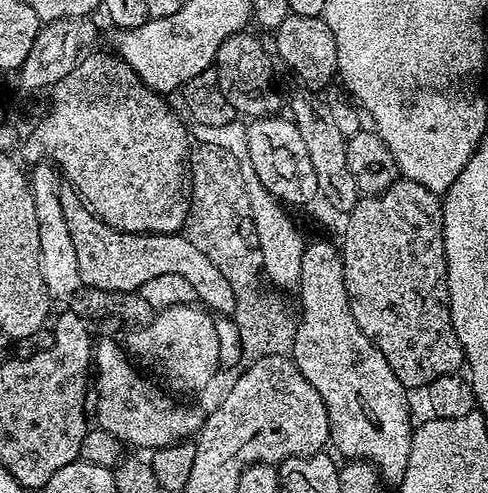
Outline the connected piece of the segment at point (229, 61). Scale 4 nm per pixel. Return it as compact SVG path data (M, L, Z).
M250 32L232 34L219 45L215 69L219 76L219 88L227 96L231 108L238 115L246 114L246 119L268 118L276 115L281 106L281 98L273 91L273 66L265 46Z

